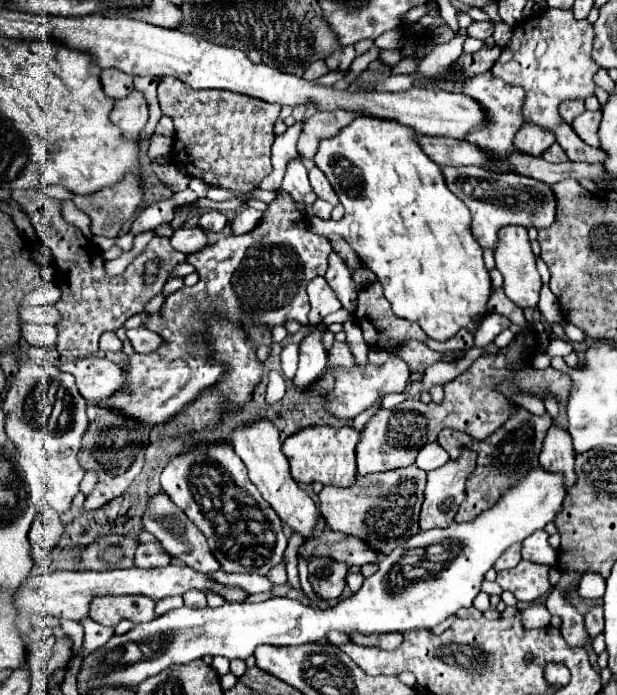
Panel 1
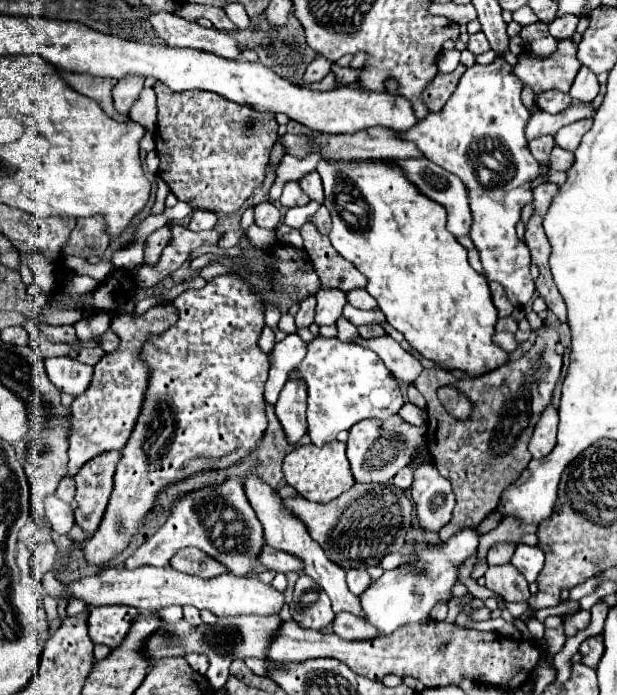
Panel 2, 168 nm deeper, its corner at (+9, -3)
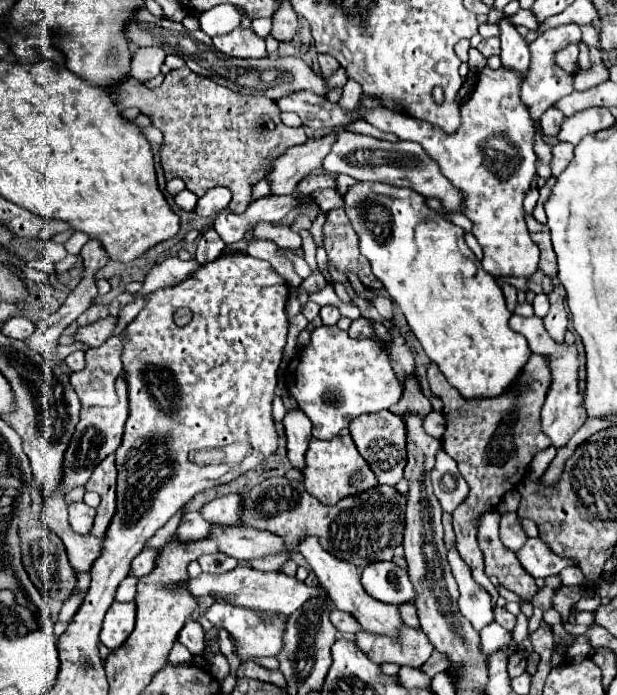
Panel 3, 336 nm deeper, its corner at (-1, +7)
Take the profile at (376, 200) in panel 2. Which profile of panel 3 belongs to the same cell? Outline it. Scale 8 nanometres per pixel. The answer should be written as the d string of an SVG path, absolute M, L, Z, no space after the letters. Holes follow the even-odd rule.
M358 181L344 193L344 211L360 239L360 251L372 265L372 273L382 281L390 299L400 307L414 335L422 343L448 383L464 397L494 397L504 393L530 357L526 339L508 327L512 313L506 309L502 289L494 275L486 273L464 241L464 231L444 215L432 211L426 197L396 185L366 185Z

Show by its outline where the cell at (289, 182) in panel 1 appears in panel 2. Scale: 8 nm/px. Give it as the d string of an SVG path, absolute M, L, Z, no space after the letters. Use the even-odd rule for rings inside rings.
M290 181L290 183L284 185L280 201L282 201L284 207L302 207L302 205L310 203L308 195L304 195L304 191L300 189L300 185L294 183L294 181Z

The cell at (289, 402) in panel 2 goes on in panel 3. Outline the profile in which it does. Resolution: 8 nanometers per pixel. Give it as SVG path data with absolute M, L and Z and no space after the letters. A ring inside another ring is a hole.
M290 409L284 417L284 429L288 437L288 459L296 469L304 467L304 453L312 439L312 425L302 409Z

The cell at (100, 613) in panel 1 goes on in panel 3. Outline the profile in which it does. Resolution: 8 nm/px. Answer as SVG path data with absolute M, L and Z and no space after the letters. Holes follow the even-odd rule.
M114 601L104 617L104 625L100 631L100 641L114 651L116 647L120 647L128 635L134 629L134 619L136 619L136 603L118 603Z

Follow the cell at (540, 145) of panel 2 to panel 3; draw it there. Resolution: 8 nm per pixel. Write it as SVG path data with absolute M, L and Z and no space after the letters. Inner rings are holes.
M550 107L550 109L540 117L542 133L544 133L544 135L550 135L550 137L556 137L556 135L558 135L558 129L560 129L560 125L562 125L562 121L564 121L564 115L562 115L558 109Z

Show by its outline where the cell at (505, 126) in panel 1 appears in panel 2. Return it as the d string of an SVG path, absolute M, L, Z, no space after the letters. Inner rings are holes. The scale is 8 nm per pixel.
M496 57L490 65L476 63L462 75L458 89L442 107L442 111L430 113L428 119L422 119L408 131L400 133L400 139L412 141L426 159L460 177L460 181L468 189L468 201L472 209L470 239L480 253L484 277L486 281L496 281L504 285L508 299L516 307L524 307L534 297L534 281L530 275L530 251L518 239L516 223L520 221L522 207L526 203L532 203L530 187L532 187L532 181L538 177L538 169L540 169L540 163L536 163L536 159L528 149L528 139L524 129L530 119L530 113L520 101L520 91L522 91L520 79L514 75L512 65L508 65L502 57Z

